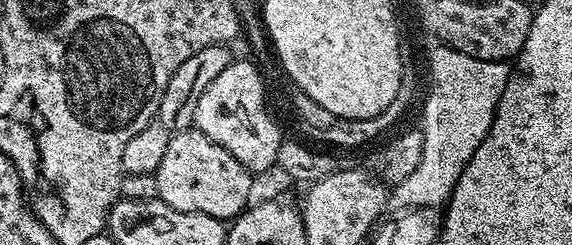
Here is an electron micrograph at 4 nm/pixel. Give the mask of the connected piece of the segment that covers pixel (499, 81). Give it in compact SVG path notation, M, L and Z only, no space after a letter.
M434 44L429 53L429 94L425 97L425 110L421 113L420 128L425 134L423 139L422 159L411 175L396 185L391 193L391 201L397 207L410 209L437 209L448 202L453 194L455 183L467 167L471 155L483 143L487 131L493 122L493 112L499 107L499 99L503 95L503 87L509 82L510 66L503 61L484 61L471 55L463 55L463 51L455 51L450 45Z

